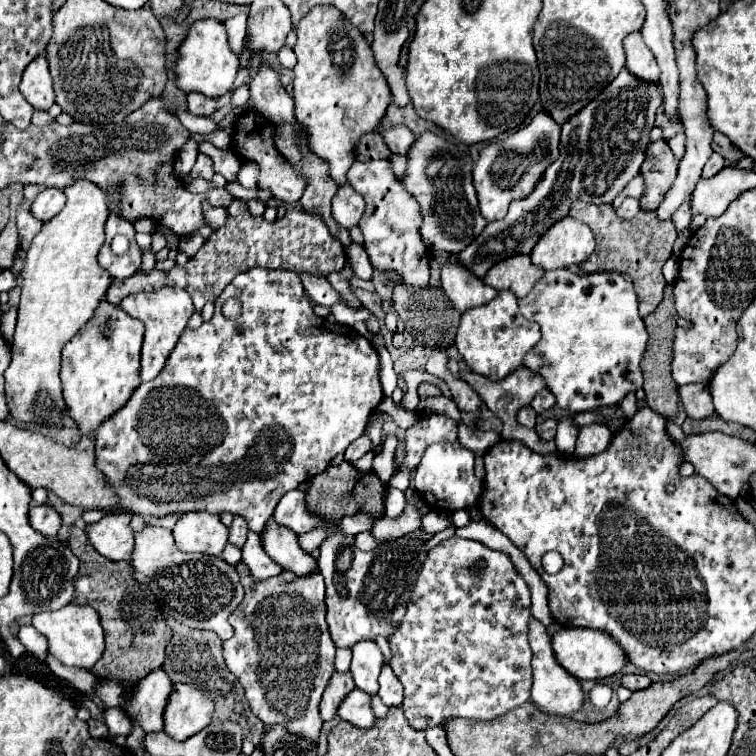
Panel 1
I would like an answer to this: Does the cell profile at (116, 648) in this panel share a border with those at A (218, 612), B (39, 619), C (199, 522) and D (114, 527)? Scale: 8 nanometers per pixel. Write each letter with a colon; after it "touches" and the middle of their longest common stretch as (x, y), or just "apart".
A: touches (148, 585)
B: touches (100, 625)
C: apart
D: touches (100, 553)

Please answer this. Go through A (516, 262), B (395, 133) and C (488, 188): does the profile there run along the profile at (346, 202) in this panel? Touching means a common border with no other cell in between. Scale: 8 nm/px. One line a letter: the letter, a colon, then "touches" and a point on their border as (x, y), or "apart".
A: apart
B: apart
C: apart

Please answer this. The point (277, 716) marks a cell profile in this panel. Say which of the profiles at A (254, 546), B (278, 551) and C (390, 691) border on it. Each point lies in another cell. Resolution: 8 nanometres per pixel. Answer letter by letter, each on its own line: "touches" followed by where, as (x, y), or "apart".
A: touches (253, 578)
B: touches (307, 575)
C: apart

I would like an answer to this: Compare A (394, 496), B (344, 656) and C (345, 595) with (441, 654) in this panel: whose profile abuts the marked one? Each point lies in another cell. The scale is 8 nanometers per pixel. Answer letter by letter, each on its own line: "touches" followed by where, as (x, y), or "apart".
A: apart
B: apart
C: touches (410, 595)

